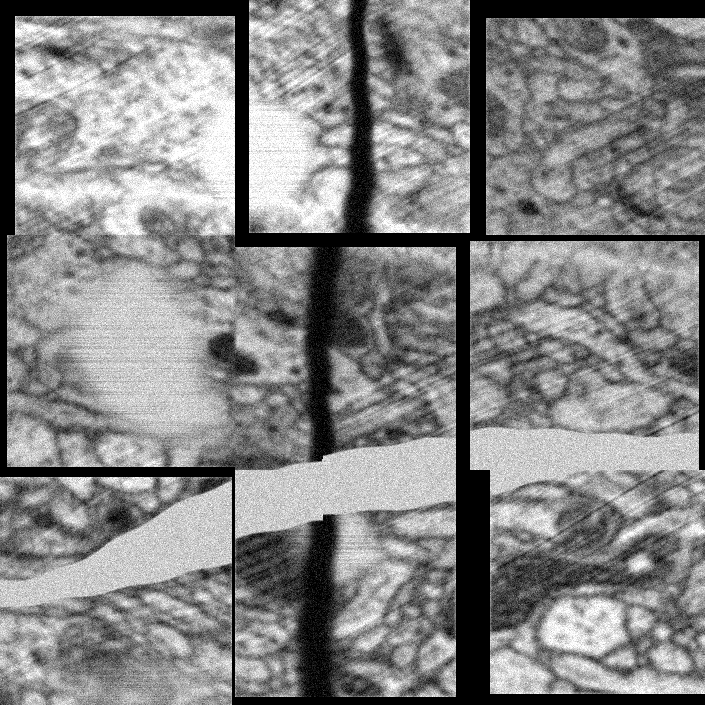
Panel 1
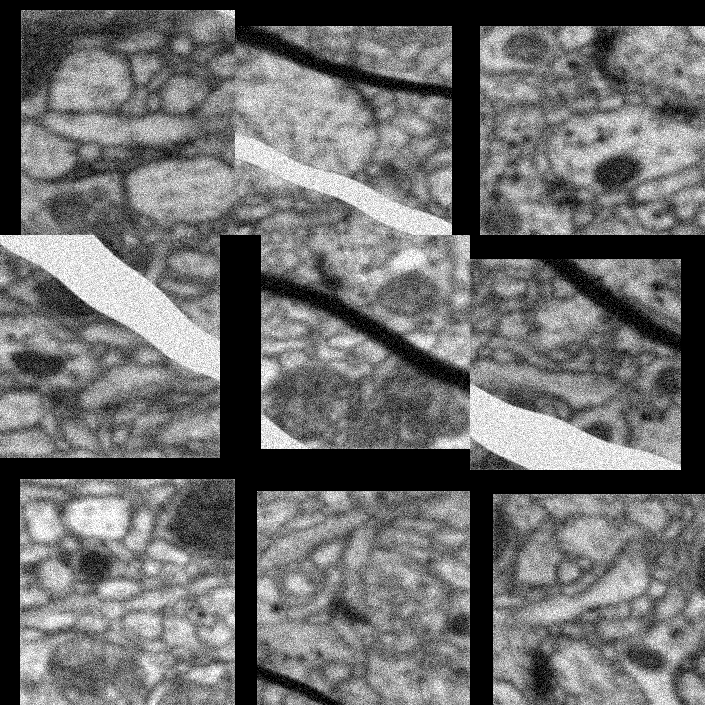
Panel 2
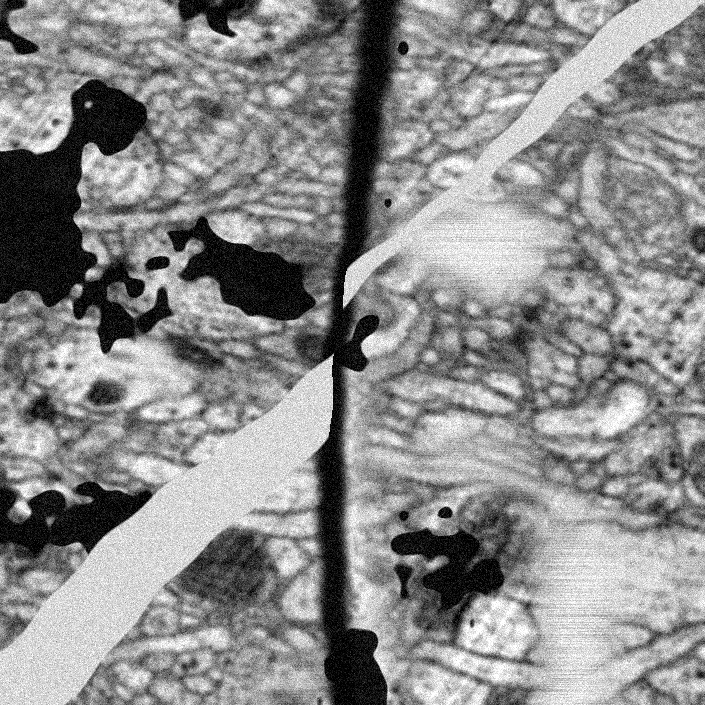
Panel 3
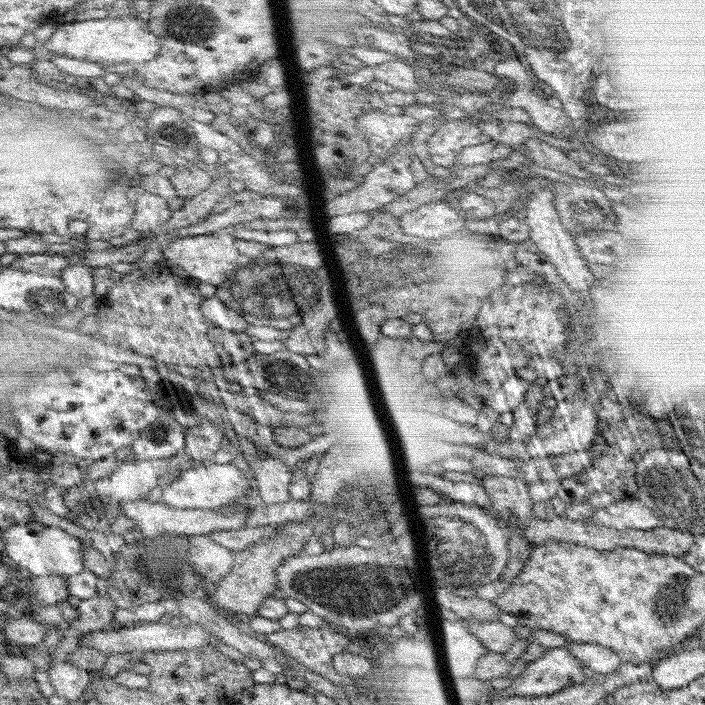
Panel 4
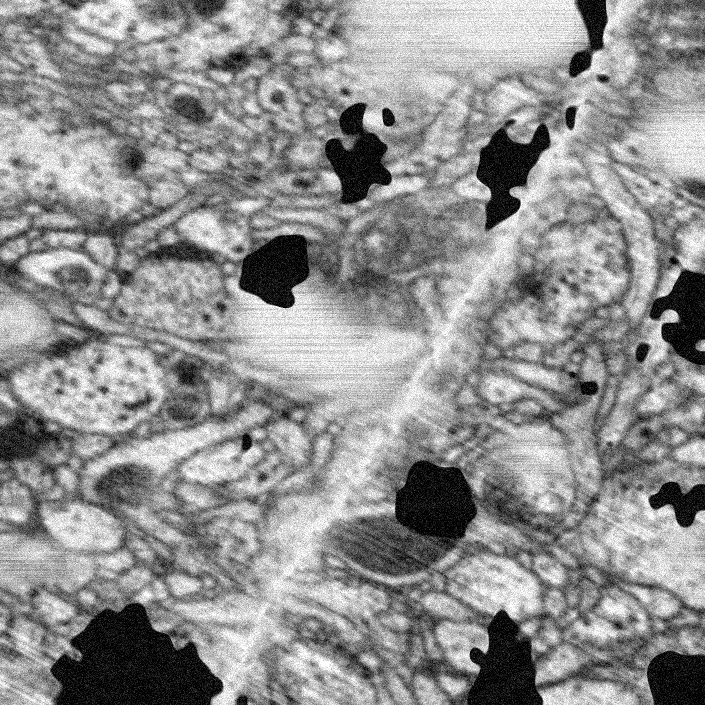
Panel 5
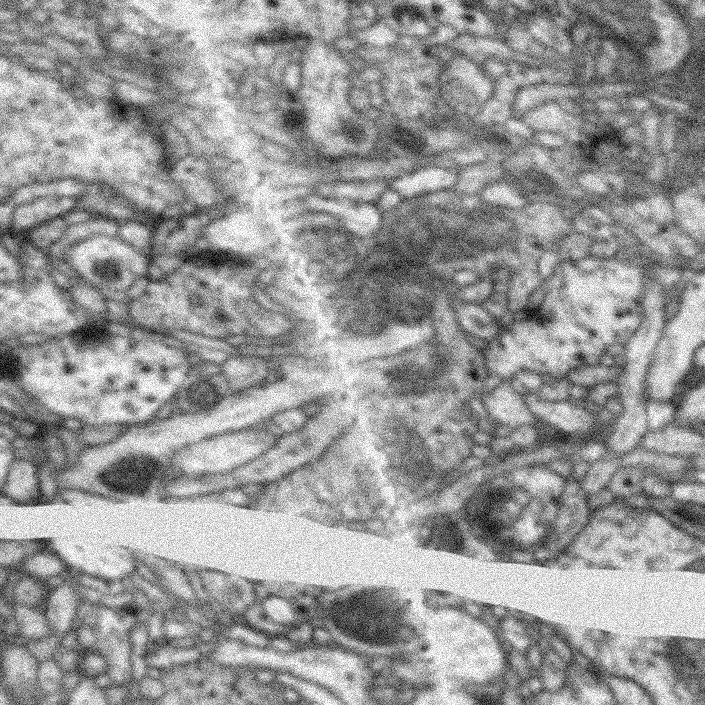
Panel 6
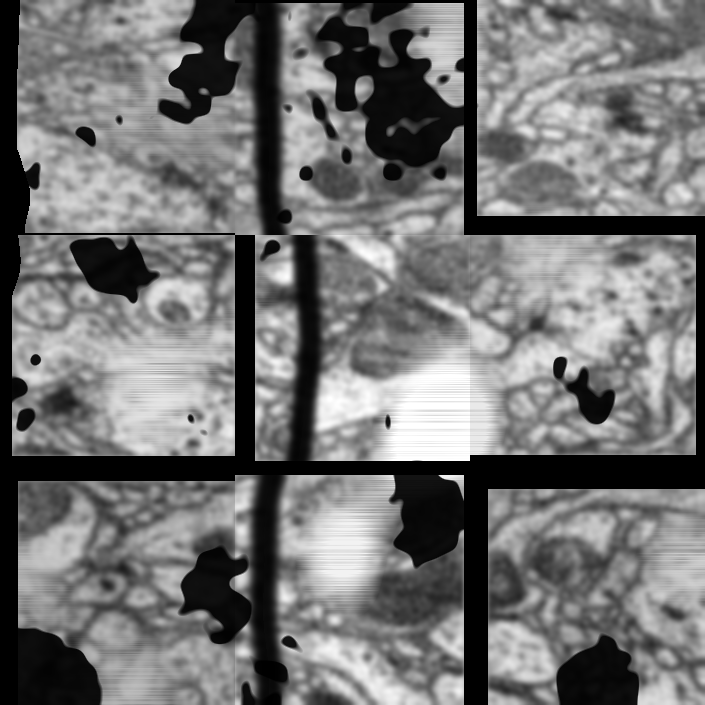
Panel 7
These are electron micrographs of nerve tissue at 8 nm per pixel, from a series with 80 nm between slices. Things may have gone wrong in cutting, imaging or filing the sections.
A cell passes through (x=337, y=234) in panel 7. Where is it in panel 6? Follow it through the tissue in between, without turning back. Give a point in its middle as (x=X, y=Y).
(x=367, y=191)

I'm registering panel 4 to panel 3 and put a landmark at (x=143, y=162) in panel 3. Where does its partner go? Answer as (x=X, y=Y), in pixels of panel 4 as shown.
(x=119, y=193)

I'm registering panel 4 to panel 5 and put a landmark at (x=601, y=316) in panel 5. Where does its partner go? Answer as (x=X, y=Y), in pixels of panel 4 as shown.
(x=537, y=376)

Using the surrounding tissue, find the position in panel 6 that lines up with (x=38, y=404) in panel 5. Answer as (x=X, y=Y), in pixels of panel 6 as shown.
(x=54, y=393)

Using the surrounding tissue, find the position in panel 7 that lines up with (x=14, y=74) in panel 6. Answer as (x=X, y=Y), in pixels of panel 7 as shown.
(x=55, y=140)

